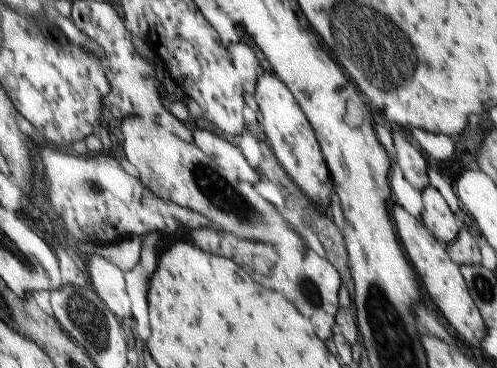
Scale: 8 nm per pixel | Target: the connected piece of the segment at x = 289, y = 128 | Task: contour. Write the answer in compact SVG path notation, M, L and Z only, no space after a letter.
M265 73L255 81L254 97L259 106L258 112L262 117L264 133L269 140L274 151L275 157L283 166L283 169L289 174L289 177L301 187L301 191L317 205L329 205L329 195L333 189L331 175L325 163L325 158L319 141L315 139L313 126L303 115L299 103L287 89L287 85L275 77Z

